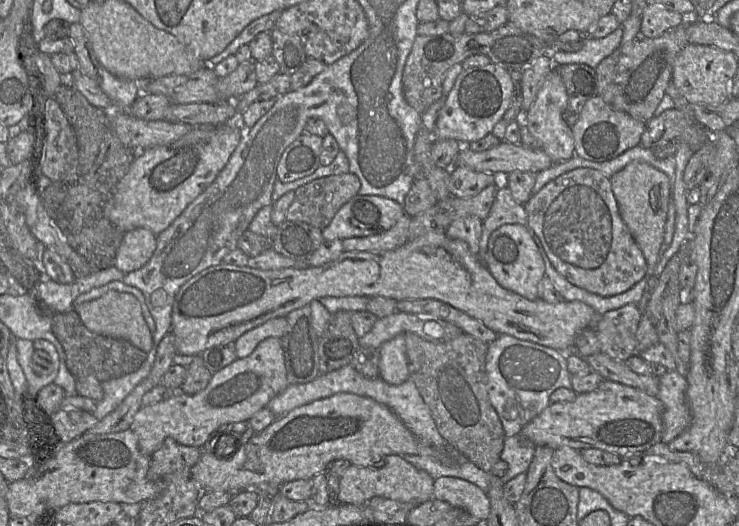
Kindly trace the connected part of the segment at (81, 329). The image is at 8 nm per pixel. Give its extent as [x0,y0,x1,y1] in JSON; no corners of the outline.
[50,309,147,383]

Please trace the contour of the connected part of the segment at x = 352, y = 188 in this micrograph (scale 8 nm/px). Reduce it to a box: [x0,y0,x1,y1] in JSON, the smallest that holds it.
[286,173,360,231]

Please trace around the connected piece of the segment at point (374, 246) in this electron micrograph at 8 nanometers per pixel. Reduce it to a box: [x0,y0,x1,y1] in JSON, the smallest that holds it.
[342,216,411,252]

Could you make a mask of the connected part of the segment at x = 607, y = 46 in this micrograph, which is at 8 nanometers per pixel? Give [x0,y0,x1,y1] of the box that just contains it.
[551,25,623,69]

